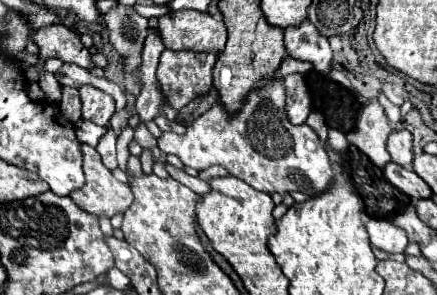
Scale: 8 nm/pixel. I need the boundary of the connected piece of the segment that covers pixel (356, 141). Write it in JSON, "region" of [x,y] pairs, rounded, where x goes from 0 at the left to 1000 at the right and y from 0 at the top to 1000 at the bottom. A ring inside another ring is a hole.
{"region":[[[854,342],[831,363],[812,444],[794,451],[794,478],[808,498],[817,498],[826,519],[835,519],[858,566],[876,573],[895,546],[881,505],[890,451],[895,451],[895,424],[876,369]]]}

